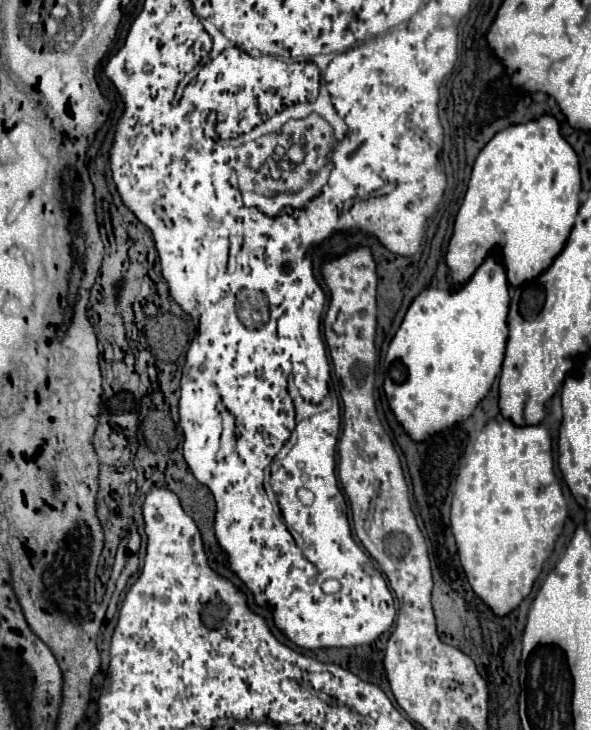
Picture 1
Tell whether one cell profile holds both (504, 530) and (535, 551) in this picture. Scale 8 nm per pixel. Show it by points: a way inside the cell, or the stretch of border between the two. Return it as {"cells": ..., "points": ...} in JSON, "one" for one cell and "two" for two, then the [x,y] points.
{"cells":"one","points":[[529,544]]}

